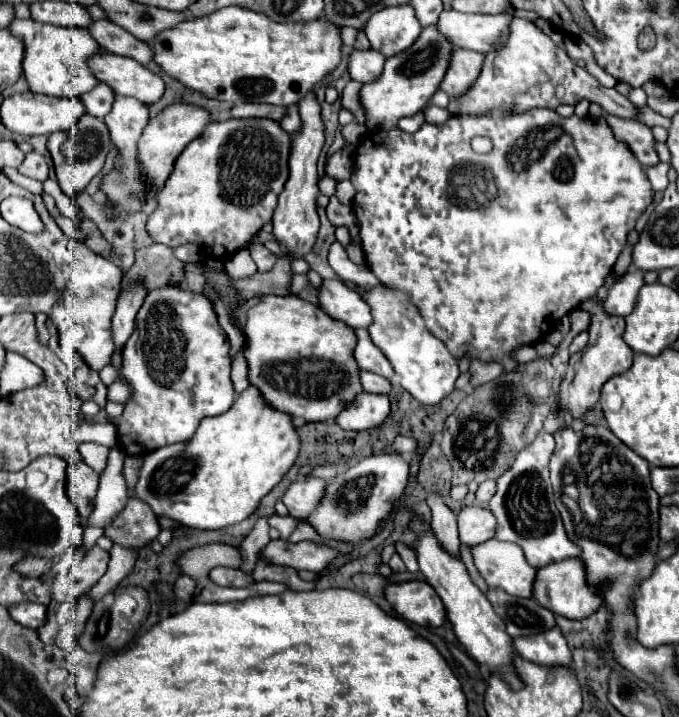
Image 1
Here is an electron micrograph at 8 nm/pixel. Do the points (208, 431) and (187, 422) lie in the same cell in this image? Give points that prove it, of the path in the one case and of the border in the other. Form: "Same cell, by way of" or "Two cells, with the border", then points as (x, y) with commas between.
Two cells, with the border (171, 445), (187, 443), (193, 438), (199, 424), (206, 417), (219, 416), (219, 414), (224, 414), (227, 411)

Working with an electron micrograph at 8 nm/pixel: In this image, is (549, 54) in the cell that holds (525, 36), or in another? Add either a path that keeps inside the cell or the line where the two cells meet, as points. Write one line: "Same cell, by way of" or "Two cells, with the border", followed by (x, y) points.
Same cell, by way of (545, 51)

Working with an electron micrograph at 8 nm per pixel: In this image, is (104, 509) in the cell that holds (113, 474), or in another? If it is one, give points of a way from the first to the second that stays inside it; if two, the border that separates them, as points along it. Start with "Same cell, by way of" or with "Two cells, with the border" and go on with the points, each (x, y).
Same cell, by way of (111, 492)

